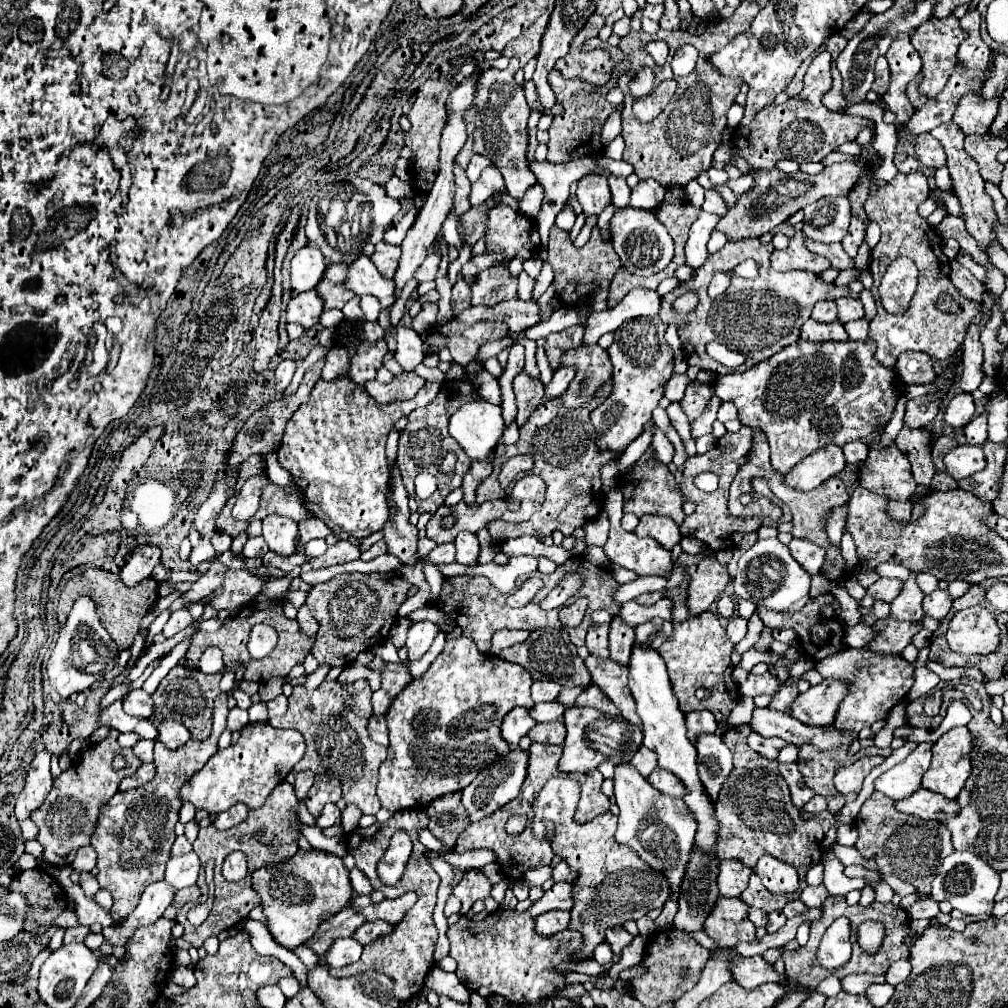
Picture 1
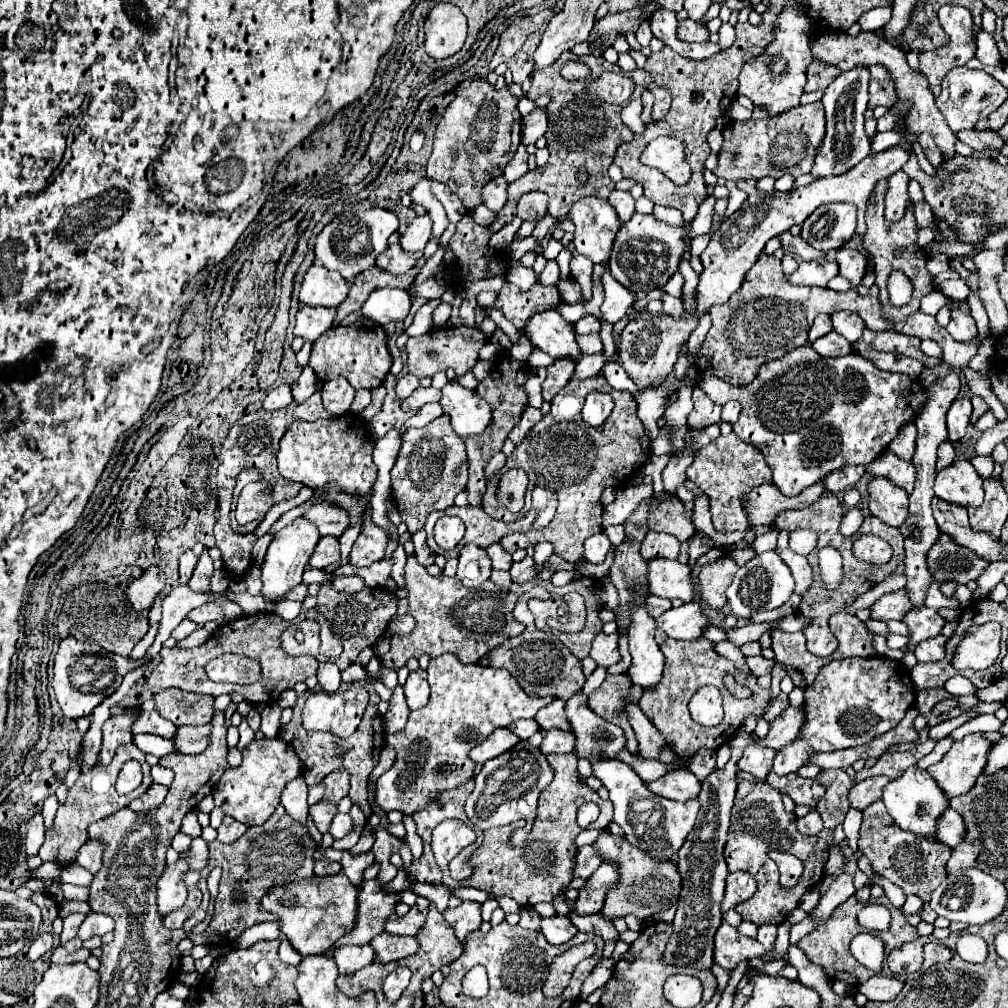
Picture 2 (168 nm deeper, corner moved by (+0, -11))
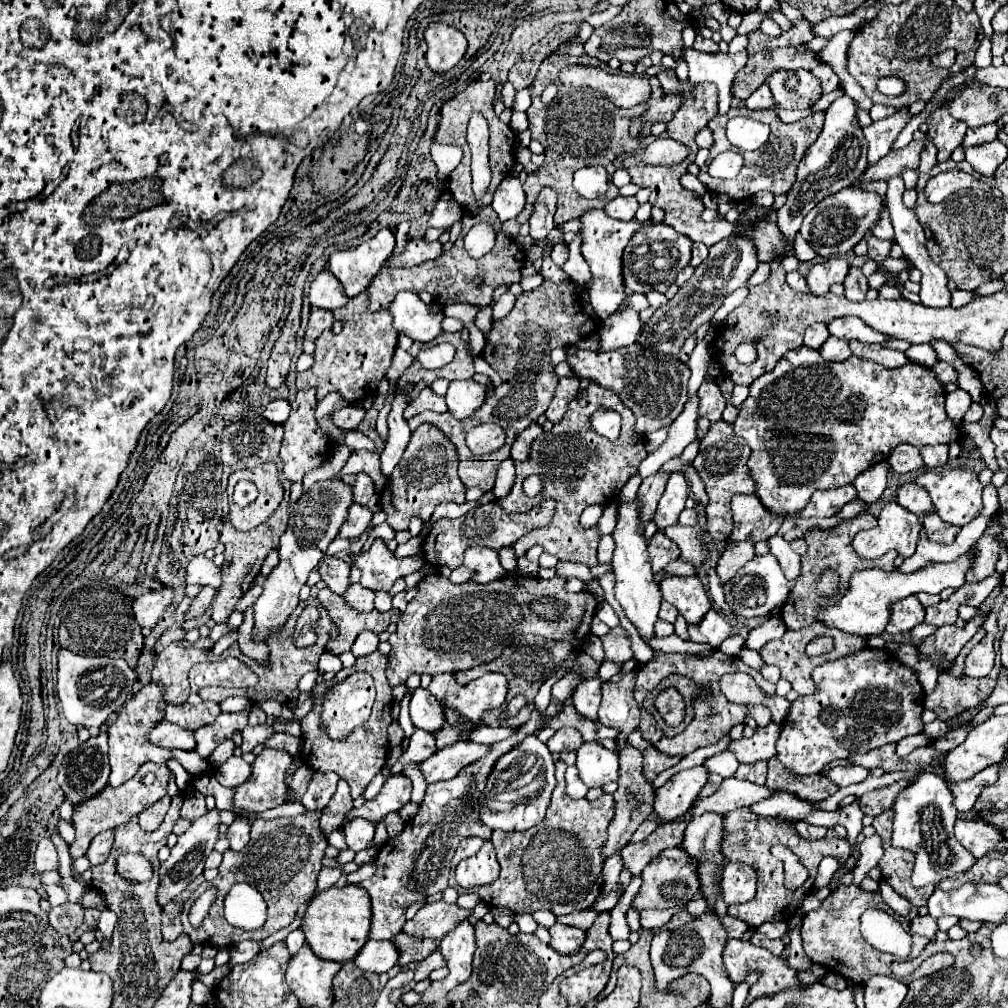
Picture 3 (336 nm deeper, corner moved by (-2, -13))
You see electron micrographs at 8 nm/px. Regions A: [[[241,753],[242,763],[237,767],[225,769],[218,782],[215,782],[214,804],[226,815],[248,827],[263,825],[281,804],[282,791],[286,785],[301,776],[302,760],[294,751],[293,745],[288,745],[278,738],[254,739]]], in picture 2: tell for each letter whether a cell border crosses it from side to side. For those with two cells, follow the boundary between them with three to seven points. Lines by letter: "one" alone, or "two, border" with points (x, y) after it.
A: one

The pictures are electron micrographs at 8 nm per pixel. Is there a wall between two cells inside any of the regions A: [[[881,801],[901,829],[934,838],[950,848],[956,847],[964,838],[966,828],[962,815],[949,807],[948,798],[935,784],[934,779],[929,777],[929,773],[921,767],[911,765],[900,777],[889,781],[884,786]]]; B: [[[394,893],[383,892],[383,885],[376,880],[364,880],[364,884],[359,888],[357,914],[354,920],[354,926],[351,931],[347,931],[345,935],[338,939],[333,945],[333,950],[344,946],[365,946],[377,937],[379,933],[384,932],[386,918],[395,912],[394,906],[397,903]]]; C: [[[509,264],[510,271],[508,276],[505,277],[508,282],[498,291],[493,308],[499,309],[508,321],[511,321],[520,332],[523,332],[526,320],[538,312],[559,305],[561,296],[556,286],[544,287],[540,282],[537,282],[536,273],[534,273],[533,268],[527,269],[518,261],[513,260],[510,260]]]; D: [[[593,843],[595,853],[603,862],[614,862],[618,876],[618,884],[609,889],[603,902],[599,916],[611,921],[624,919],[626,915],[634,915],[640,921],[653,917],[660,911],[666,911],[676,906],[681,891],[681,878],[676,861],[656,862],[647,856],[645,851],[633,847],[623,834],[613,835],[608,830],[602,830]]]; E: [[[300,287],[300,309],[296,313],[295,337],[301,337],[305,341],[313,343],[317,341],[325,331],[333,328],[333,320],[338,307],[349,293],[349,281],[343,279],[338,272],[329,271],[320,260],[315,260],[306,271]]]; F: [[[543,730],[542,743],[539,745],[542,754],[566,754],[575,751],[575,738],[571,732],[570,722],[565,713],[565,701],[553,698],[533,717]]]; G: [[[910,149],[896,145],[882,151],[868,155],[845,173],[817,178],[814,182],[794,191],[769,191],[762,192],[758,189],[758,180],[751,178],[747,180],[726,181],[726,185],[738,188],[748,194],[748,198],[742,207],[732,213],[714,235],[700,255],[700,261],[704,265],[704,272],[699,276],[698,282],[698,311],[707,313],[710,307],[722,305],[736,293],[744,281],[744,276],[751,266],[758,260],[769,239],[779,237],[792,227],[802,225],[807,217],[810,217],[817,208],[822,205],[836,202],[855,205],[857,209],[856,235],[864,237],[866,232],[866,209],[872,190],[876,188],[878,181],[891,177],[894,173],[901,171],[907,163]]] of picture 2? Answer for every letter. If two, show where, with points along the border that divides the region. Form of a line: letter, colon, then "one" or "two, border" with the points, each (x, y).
A: two, border (948, 805), (934, 822), (933, 837)
B: one
C: two, border (536, 281), (528, 290), (522, 290), (512, 282), (508, 282)
D: one
E: two, border (300, 304), (317, 305), (334, 308)
F: two, border (543, 730), (550, 728), (570, 730)
G: one

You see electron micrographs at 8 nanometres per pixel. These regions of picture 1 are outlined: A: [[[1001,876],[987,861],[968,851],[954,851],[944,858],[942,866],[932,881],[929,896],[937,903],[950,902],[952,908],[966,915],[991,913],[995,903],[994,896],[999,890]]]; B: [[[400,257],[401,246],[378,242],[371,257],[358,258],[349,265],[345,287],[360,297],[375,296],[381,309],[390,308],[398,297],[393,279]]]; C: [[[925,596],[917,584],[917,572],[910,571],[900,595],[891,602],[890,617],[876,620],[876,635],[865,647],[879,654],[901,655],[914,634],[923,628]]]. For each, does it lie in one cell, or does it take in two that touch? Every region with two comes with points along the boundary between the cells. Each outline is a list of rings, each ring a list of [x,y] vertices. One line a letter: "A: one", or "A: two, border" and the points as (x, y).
A: one
B: two, border (371, 257), (373, 265), (385, 277), (392, 279)
C: two, border (890, 617), (896, 617), (899, 620), (921, 621)

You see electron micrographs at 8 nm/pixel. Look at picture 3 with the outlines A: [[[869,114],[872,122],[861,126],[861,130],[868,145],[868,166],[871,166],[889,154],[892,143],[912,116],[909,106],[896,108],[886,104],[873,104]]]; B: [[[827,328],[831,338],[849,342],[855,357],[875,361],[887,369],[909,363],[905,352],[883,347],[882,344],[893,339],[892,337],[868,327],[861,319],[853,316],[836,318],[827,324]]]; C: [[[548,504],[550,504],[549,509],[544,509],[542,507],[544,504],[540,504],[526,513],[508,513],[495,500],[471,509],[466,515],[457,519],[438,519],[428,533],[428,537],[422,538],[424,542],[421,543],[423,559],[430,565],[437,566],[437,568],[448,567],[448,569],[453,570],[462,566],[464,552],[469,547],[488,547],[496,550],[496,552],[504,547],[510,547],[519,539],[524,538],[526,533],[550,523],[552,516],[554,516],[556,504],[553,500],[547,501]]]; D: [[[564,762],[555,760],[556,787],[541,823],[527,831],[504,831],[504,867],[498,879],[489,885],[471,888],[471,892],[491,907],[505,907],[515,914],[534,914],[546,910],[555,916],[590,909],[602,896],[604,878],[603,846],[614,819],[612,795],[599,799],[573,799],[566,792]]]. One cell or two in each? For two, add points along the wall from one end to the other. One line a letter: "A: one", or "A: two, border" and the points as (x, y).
A: two, border (898, 108), (894, 114), (872, 121)
B: two, border (848, 341), (856, 339), (866, 343), (879, 343), (881, 345)
C: one
D: one

